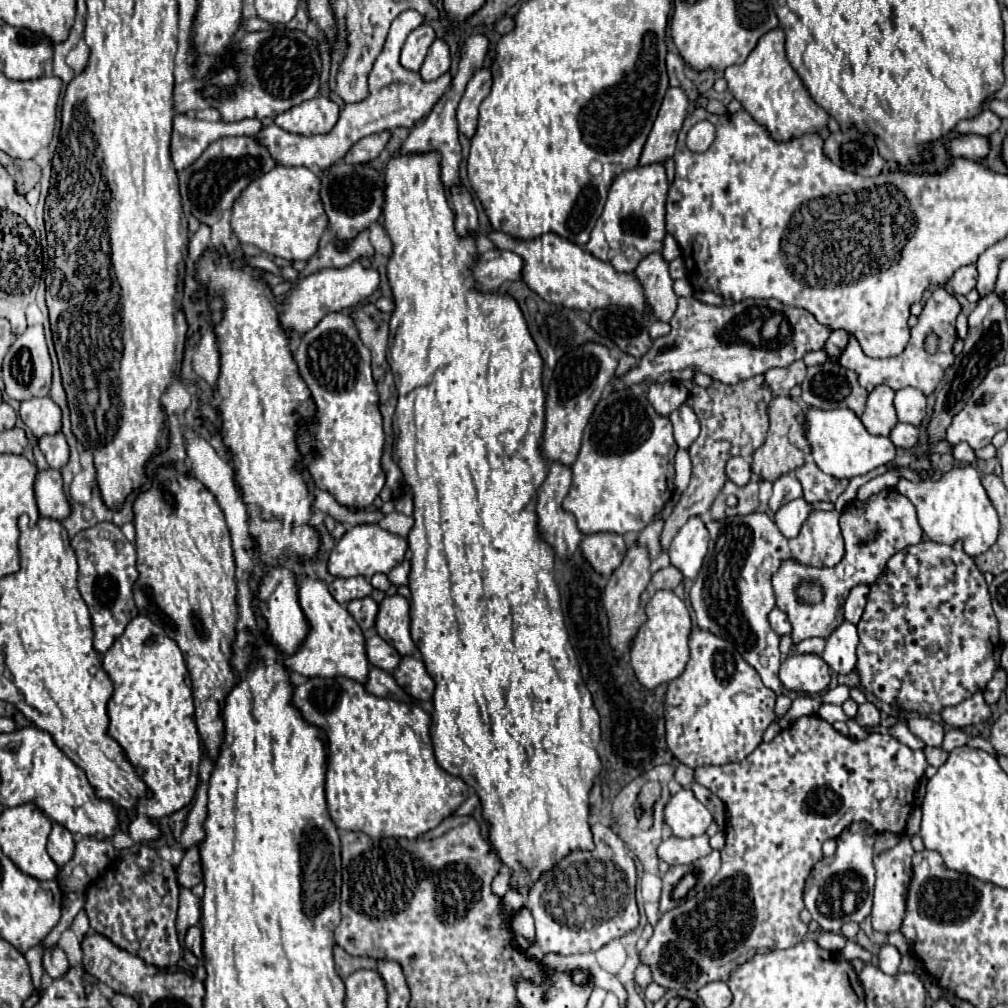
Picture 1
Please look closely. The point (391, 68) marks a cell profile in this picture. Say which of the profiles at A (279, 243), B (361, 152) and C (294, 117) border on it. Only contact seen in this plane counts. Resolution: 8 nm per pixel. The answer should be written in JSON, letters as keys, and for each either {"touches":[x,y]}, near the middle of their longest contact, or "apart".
{"A":{"touches":[300,165]},"B":{"touches":[360,140]},"C":{"touches":[304,134]}}

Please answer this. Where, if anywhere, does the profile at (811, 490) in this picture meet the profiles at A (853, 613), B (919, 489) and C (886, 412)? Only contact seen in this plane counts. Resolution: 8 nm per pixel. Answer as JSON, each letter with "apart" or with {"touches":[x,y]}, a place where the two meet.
{"A":"apart","B":"apart","C":"apart"}

